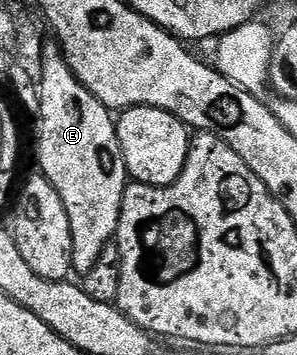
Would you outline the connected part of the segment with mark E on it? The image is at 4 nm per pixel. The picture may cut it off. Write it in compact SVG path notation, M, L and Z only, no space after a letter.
M56 40L45 41L39 49L40 78L38 74L38 89L40 93L40 108L38 118L41 118L40 140L38 142L38 162L41 175L44 175L55 186L60 194L64 208L68 211L68 222L72 231L72 270L80 276L96 264L100 254L117 235L119 212L122 209L123 194L126 192L128 173L120 150L117 123L111 109L99 102L96 97L78 80L67 62L61 43Z

